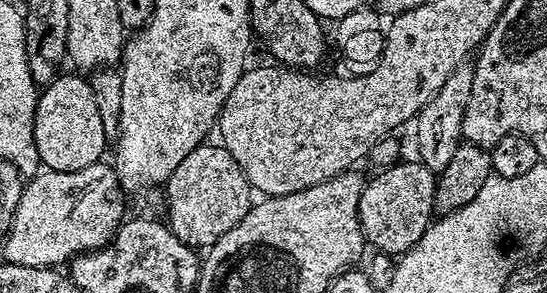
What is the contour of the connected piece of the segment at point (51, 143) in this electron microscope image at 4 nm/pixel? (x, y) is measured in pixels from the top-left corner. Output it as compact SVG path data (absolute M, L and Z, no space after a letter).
M60 73L49 85L42 87L35 100L33 136L40 163L48 170L77 172L81 168L89 168L89 164L104 157L103 149L109 146L105 124L101 124L101 111L97 108L97 96L90 81L75 74Z

